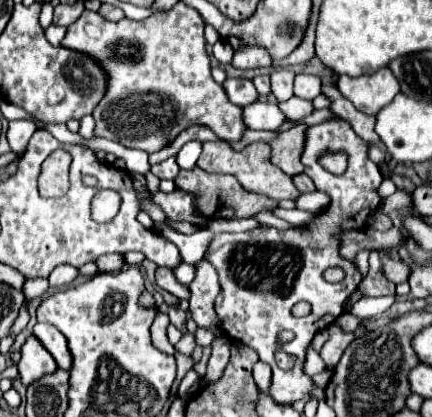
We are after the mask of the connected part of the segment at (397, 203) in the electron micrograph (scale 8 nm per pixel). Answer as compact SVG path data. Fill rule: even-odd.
M397 189L393 195L383 199L381 209L385 213L393 213L393 211L407 211L411 215L415 213L415 209L411 207L411 193L407 193L405 189Z

